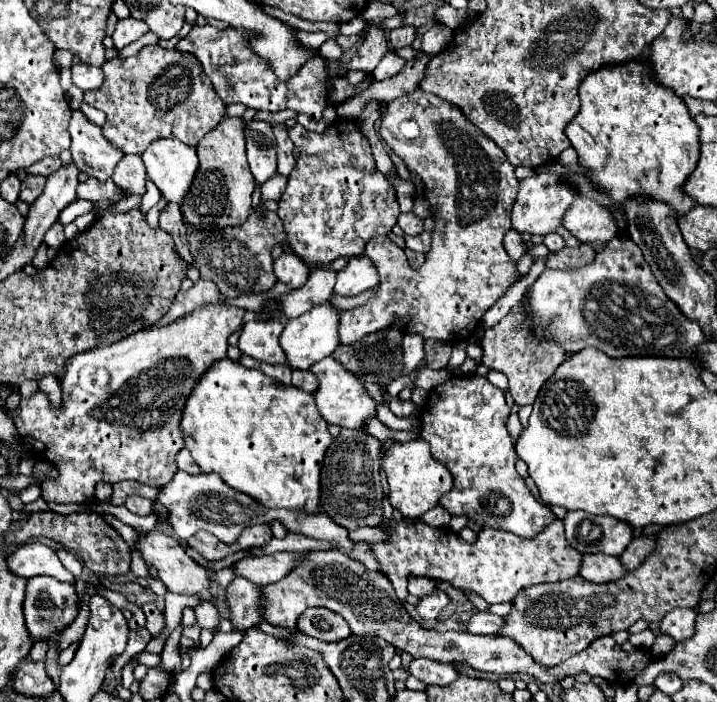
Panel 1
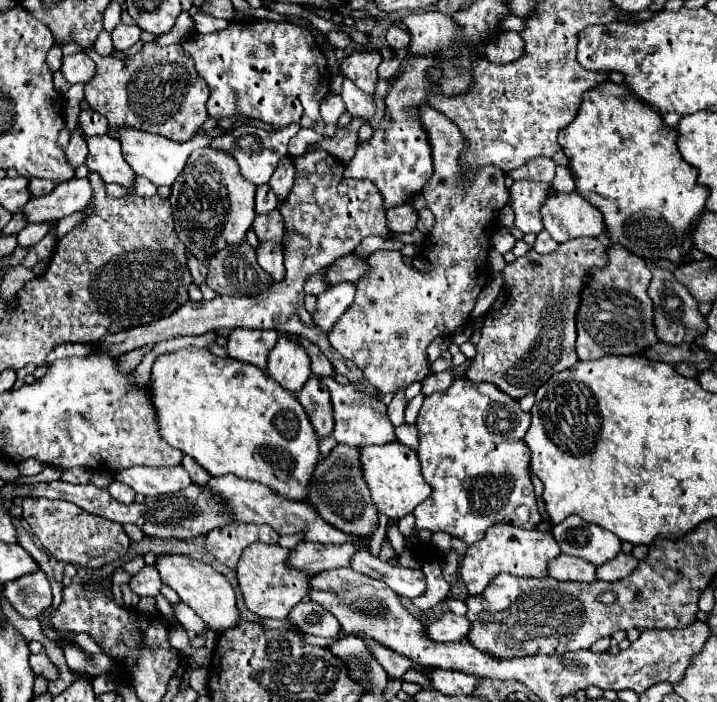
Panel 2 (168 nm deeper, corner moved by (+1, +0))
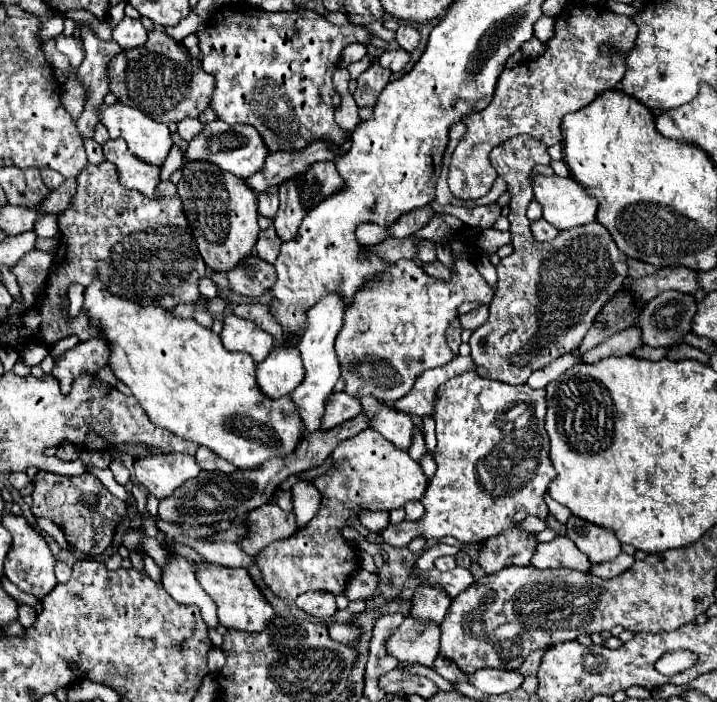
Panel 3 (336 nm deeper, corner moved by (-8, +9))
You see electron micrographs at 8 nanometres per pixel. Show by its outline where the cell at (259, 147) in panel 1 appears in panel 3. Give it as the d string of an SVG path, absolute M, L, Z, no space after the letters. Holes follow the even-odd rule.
M214 120L214 122L208 122L204 126L204 130L188 142L184 158L186 158L186 162L194 162L194 160L210 162L210 164L218 166L220 170L230 172L230 174L246 180L248 176L256 174L264 166L266 154L268 154L266 144L262 142L262 138L254 130L254 126L242 126L242 124L230 126L222 120Z

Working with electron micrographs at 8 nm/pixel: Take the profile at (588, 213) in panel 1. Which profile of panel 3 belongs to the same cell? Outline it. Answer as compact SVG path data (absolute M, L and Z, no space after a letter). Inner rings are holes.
M534 176L534 200L542 206L542 216L558 230L568 230L594 222L598 204L586 194L584 186L574 178L560 176Z

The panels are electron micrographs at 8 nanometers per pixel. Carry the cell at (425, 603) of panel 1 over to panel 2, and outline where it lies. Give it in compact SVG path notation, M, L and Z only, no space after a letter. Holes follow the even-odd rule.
M425 561L423 563L423 571L425 571L425 577L427 577L427 589L425 589L423 595L413 599L413 605L419 607L421 611L435 607L449 593L449 583L441 575L439 561Z

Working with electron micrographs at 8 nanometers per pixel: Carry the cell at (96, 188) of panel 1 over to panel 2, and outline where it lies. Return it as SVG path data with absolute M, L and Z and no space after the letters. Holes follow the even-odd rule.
M69 179L69 183L59 183L49 195L29 199L25 205L25 217L35 221L63 219L75 211L81 211L91 201L91 183L89 179Z

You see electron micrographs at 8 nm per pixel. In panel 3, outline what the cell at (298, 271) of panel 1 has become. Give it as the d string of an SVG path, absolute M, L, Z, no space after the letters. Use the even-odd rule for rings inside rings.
M270 226L268 230L260 230L258 242L256 242L256 254L258 254L262 260L274 264L276 258L278 258L280 246L282 246L282 242L280 242L280 238L278 238L274 226Z

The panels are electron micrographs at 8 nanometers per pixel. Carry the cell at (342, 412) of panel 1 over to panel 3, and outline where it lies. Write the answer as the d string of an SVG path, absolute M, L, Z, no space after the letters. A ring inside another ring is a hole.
M370 396L360 400L362 400L364 412L368 414L370 428L378 430L388 442L398 446L398 450L408 452L412 446L412 436L414 436L414 422L410 420L410 416L396 412L394 408L388 408Z

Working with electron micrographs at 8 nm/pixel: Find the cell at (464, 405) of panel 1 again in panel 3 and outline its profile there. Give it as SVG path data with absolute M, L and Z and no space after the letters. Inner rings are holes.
M474 370L454 376L444 382L436 394L436 454L434 460L438 464L436 476L430 480L424 492L424 520L422 522L400 522L390 524L380 536L386 544L392 546L408 546L408 542L420 534L424 538L444 538L454 536L462 544L484 542L490 536L500 534L502 530L514 526L526 516L538 516L542 520L548 518L548 506L544 502L544 492L548 482L556 476L556 470L550 462L548 450L550 440L544 430L546 416L546 390L532 390L528 384L512 386L496 380L488 380L478 376Z

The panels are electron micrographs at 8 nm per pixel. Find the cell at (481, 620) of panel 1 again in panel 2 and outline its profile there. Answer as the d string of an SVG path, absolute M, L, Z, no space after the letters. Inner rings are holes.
M445 613L439 621L427 625L431 639L435 641L461 641L467 639L473 623L465 615L455 615L455 613Z

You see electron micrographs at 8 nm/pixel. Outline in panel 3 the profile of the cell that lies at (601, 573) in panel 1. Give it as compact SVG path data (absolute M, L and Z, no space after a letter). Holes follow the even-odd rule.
M556 536L550 542L538 544L530 560L530 566L536 566L540 570L554 570L554 568L570 568L578 572L588 572L590 562L586 562L586 556L570 542L570 538Z

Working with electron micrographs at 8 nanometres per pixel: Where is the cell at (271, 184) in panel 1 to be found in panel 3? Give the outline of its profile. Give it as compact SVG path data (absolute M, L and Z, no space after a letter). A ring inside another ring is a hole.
M262 194L262 198L258 198L258 214L264 218L274 218L276 212L278 212L278 196Z

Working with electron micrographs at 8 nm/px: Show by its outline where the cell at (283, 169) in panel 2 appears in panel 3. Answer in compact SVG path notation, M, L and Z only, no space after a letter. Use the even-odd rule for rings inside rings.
M290 180L284 182L278 196L280 196L280 210L274 218L274 228L282 242L290 242L294 238L302 218L306 216L306 212L302 210L298 190L294 190L294 182L290 182Z

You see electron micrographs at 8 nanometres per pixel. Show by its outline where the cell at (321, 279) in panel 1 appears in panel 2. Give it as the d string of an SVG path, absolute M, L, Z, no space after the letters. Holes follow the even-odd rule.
M347 255L337 259L327 271L325 271L325 279L329 285L337 285L341 281L357 281L361 279L361 275L365 275L367 263L365 259L357 259L355 255Z

